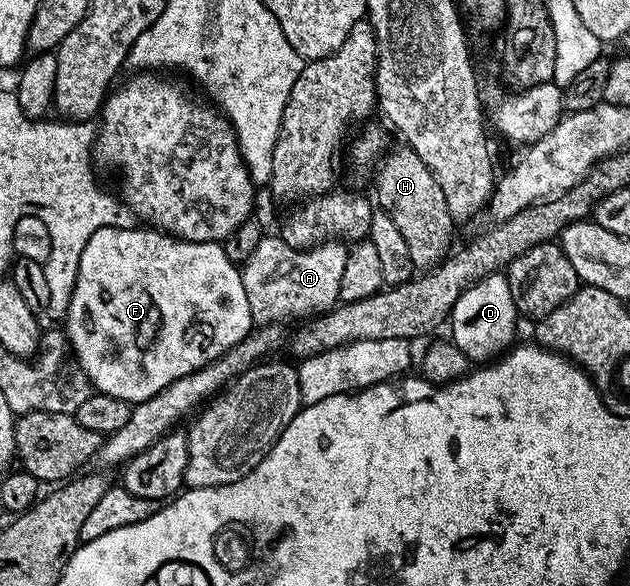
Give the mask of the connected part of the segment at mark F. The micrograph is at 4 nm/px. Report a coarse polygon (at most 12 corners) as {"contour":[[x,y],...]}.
{"contour":[[104,226],[63,333],[130,404],[255,326],[222,243]]}

